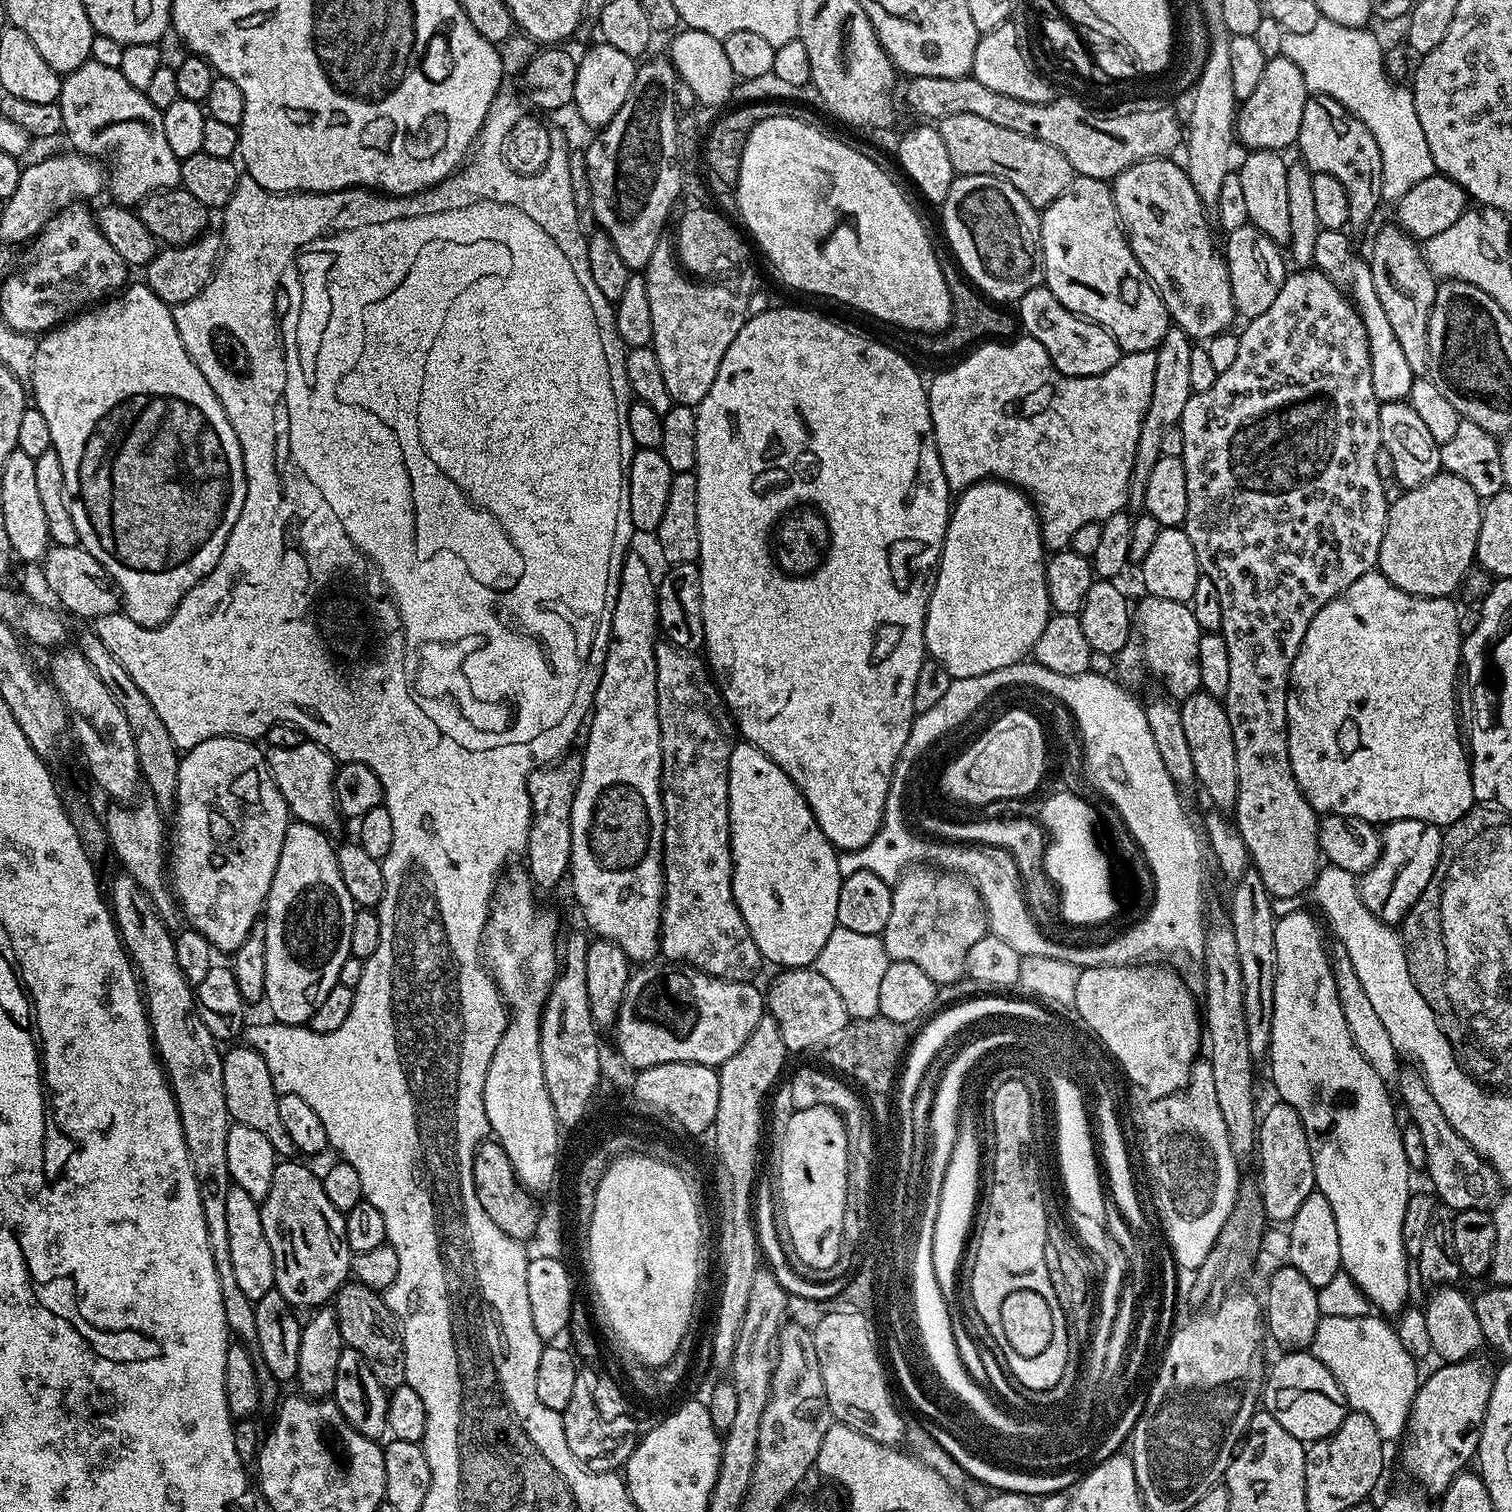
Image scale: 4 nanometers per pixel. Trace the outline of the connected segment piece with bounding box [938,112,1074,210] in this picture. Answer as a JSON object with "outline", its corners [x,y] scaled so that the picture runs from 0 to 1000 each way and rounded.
{"outline":[[[639,74],[624,77],[621,80],[620,87],[623,94],[626,94],[626,102],[628,102],[630,114],[636,116],[657,116],[661,119],[668,120],[668,123],[671,123],[671,126],[676,128],[687,139],[692,138],[703,127],[706,126],[710,116],[708,108],[702,99],[693,96],[692,93],[679,90],[673,86],[666,85],[665,83],[653,80],[652,78],[648,78],[647,75]]]}

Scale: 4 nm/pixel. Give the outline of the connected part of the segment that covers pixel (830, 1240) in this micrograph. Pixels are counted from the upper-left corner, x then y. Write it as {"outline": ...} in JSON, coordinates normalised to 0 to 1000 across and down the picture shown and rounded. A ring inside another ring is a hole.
{"outline":[[[546,730],[528,733],[523,737],[516,755],[516,794],[519,797],[515,802],[521,814],[520,820],[522,827],[526,831],[532,831],[531,838],[542,840],[544,836],[555,834],[558,826],[556,802],[558,802],[558,746],[555,746],[554,737]]]}

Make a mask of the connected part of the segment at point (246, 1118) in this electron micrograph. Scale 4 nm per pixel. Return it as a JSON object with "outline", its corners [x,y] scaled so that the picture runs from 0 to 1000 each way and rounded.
{"outline":[[[161,692],[148,698],[148,723],[151,737],[155,743],[165,745],[165,747],[171,747],[171,750],[176,750],[176,755],[181,758],[183,765],[192,765],[196,760],[194,755],[192,755],[192,750],[189,750],[189,745],[187,745],[187,739],[184,739],[184,723],[180,718],[179,709],[176,708],[176,702],[169,692]]]}

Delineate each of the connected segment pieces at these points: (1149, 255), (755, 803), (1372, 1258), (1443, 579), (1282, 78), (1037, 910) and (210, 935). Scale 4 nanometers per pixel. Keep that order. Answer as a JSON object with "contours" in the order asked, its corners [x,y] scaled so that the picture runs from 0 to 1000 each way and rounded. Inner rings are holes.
{"contours":[[[[775,104],[754,106],[739,114],[734,124],[746,161],[770,198],[777,215],[783,218],[787,223],[794,224],[792,225],[794,226],[798,226],[801,222],[810,219],[814,215],[812,214],[816,212],[812,176],[809,173],[805,173],[803,169],[796,144],[798,138],[790,128],[784,112],[780,108],[778,109]]],[[[489,491],[489,493],[485,494],[481,498],[481,558],[484,565],[484,593],[487,595],[488,602],[492,608],[492,612],[496,616],[496,620],[501,626],[503,633],[511,638],[517,638],[517,641],[533,640],[539,636],[544,626],[546,625],[546,620],[554,613],[553,605],[554,604],[554,591],[556,591],[556,583],[557,581],[555,577],[555,570],[554,569],[554,562],[543,552],[543,549],[540,546],[540,542],[537,540],[537,537],[534,535],[531,526],[527,523],[524,517],[515,506],[512,505],[504,496],[501,496],[498,492]]],[[[852,603],[843,609],[842,615],[843,626],[844,630],[844,642],[842,647],[842,680],[840,700],[841,700],[841,709],[840,714],[845,721],[847,728],[849,729],[856,731],[858,739],[861,739],[861,745],[864,745],[864,753],[866,755],[866,763],[869,766],[869,776],[870,777],[870,785],[876,790],[877,795],[882,800],[882,808],[885,808],[885,821],[886,822],[886,835],[888,841],[893,843],[893,845],[898,850],[899,854],[905,858],[908,863],[913,865],[912,867],[923,868],[929,862],[931,857],[931,835],[933,831],[929,825],[929,804],[930,803],[930,795],[933,790],[931,786],[931,777],[933,773],[930,769],[930,761],[927,761],[927,744],[923,744],[923,735],[921,733],[921,728],[918,726],[919,718],[903,702],[903,700],[897,694],[896,687],[890,679],[890,671],[888,671],[888,665],[885,663],[885,655],[882,652],[882,646],[879,632],[873,626],[873,619],[868,611],[862,603]]],[[[954,311],[940,318],[937,323],[932,323],[925,327],[927,328],[918,334],[918,345],[913,362],[911,378],[928,392],[933,392],[936,394],[960,395],[960,392],[967,386],[974,376],[973,373],[977,370],[976,360],[978,358],[980,339],[979,328],[972,324],[972,319],[968,319],[960,312]]],[[[845,36],[836,43],[836,51],[832,54],[829,62],[819,69],[820,75],[817,77],[817,90],[825,99],[849,99],[851,95],[856,96],[860,92],[861,83],[861,73],[864,70],[866,60],[862,56],[862,49],[856,41],[849,36]]],[[[614,540],[611,546],[616,554],[626,554],[630,558],[646,558],[653,561],[659,560],[669,563],[672,574],[676,582],[675,585],[680,603],[690,615],[696,616],[702,611],[701,592],[690,574],[692,552],[690,547],[680,541],[647,541],[646,542],[627,542],[623,540]]],[[[142,487],[138,489],[135,489],[131,493],[124,495],[119,500],[118,507],[118,516],[116,517],[116,527],[115,528],[115,538],[116,543],[112,545],[112,557],[114,554],[114,564],[110,564],[110,571],[114,573],[113,589],[116,591],[116,595],[119,597],[119,601],[122,603],[122,606],[125,608],[126,616],[133,616],[134,618],[140,625],[144,630],[151,630],[155,631],[160,624],[163,623],[164,618],[167,616],[167,613],[173,608],[176,600],[177,589],[181,581],[181,575],[184,573],[184,567],[187,565],[187,557],[192,544],[192,538],[190,531],[187,528],[184,520],[180,514],[180,510],[177,509],[177,503],[175,498],[169,495],[170,493],[166,489],[158,489],[156,487]]]]}

